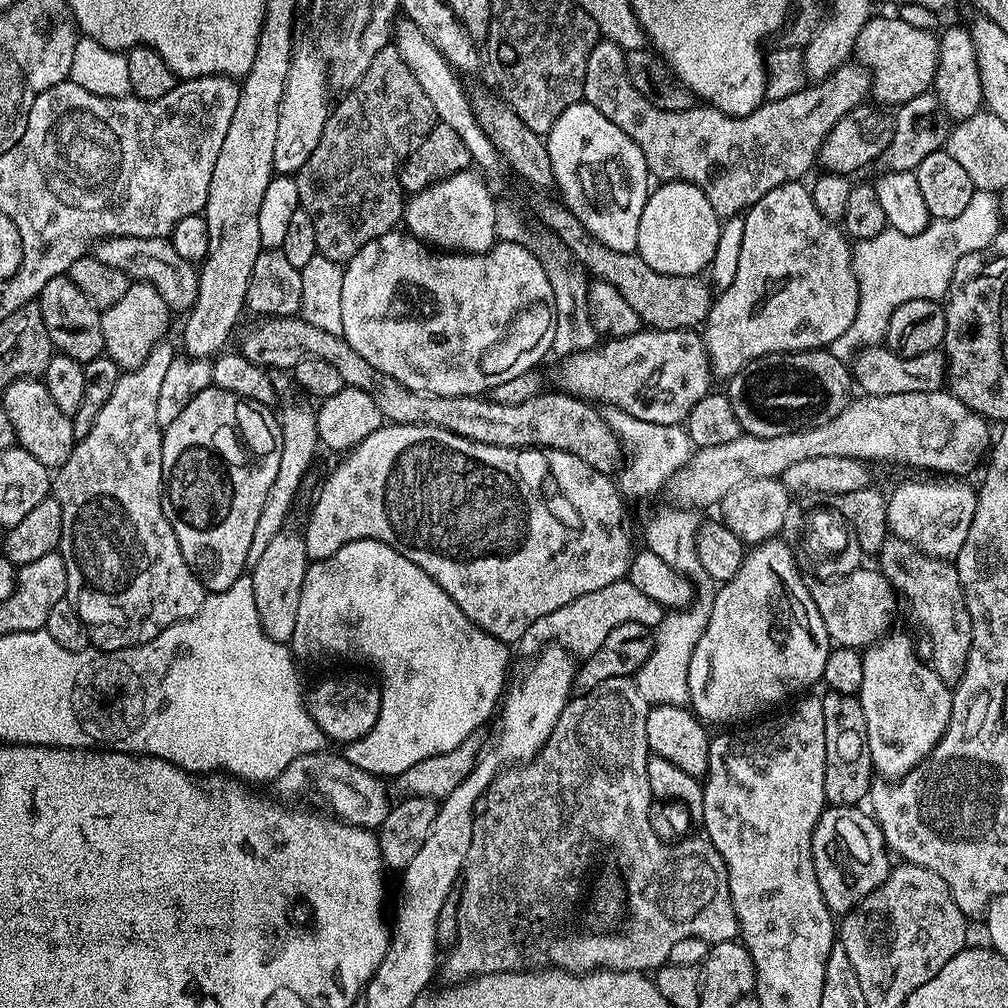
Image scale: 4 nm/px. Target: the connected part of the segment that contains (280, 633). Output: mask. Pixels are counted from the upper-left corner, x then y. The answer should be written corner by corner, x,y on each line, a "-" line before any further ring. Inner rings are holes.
280,531
271,539
256,565
250,568
254,586
254,606
262,622
262,630
279,644
288,644
294,634
294,621
298,618
298,602
302,598
302,582
310,561
306,554
304,537
299,531

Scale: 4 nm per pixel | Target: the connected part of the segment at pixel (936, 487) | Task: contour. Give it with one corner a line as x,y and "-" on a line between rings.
960,478
930,479
934,480
908,480
887,493
888,531
895,539
908,540
939,560
952,560
962,550
966,534
970,534
977,489

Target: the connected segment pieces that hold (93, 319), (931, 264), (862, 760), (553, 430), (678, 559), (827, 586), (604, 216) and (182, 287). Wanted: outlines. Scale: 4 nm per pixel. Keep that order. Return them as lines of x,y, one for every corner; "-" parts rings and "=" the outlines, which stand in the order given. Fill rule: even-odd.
65,274
58,278
50,278
50,282
42,286
38,303
42,310
42,322
46,322
46,334
50,334
50,342
59,355
74,358
83,365
105,355
101,309
92,305
90,298
86,298
86,294
82,294
82,290
74,286
69,276
=
977,190
958,218
932,220
922,234
907,236
887,227
874,238
855,241
851,250
852,269
858,282
858,310
846,334
830,346
832,353
838,359
847,361
862,348
877,347
884,339
886,326
890,324
890,314
894,314
902,302
939,301
947,297
954,266
958,266
966,254
990,246
1001,230
997,193
=
825,691
822,696
822,718
826,722
824,799
829,805
838,808
863,805
872,788
874,769
868,749
866,714
862,714
859,699
856,696
=
282,316
260,318
255,322
257,324
250,325
240,336
238,351
241,356
265,370
292,370
308,356
322,358
322,362
330,362
330,366
338,370
344,385
370,394
378,410
382,410
385,421
434,426
490,446
562,450
574,454
574,458
582,458
586,466
594,466
594,470
609,474
621,467
620,440
612,433
612,427
604,421
603,415
579,396
569,396
563,390
544,390
526,402
503,404
484,396
426,394
410,390
402,386
402,382
390,378
390,374
382,374
382,370
370,366
370,362
366,362
366,358
362,358
362,354
358,354
358,350
354,350
343,336
318,330
318,326
310,326
310,322
302,318
=
671,506
672,508
660,508
648,520
648,525
644,528
643,547
654,554
658,554
667,566
673,568
676,573
680,573
690,579
695,588
695,597
687,608
672,610
664,617
664,621
660,623
654,630
656,641
654,642
654,650
650,654
650,658
646,658
646,662
642,662
642,666
635,674
635,682
638,686
638,694
642,694
642,698
646,698
648,705
654,704
688,704
688,671
690,670
690,654
694,654
694,646
698,642
698,638
702,638
702,634
706,630
706,622
710,618
710,610
712,609
712,597
714,595
714,581
710,578
710,574
706,574
706,570
702,566
702,562
698,558
694,547
694,532
690,527
688,529
689,509
684,506
=
861,566
835,580
813,579
808,584
808,592
814,598
814,606
818,606
818,614
822,614
822,622
826,622
828,638
833,645
863,650
893,627
892,615
896,612
898,596
875,567
=
583,102
570,106
562,113
562,118
558,118
558,122
554,122
548,131
546,143
550,166
554,166
559,199
571,210
574,218
578,218
578,222
582,222
582,226
586,226
586,230
598,238
598,242
610,246
610,250
635,252
638,246
638,222
642,222
642,210
650,191
650,173
640,147
622,130
618,130
618,126
614,126
606,114
=
133,236
107,237
96,246
99,260
108,266
122,270
136,282
147,282
154,286
171,311
185,313
197,300
197,282
199,271
193,264
186,262
174,251
172,242
167,237
134,238

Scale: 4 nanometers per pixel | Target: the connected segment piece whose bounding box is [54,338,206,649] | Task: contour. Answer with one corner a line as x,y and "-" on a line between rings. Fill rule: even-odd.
163,338
158,341
150,350
146,362
142,362
142,366
121,371
118,386
114,386
114,394
110,394
106,406
102,406
102,410
98,410
98,418
94,418
94,426
90,426
90,434
86,434
86,438
76,441
76,445
72,447
70,458
66,458
66,462
54,476
54,499
62,506
62,538
58,551
66,562
67,599
72,601
76,613
82,617
89,629
94,630
95,635
97,632
105,640
103,643
109,649
128,648
131,644
146,642
150,638
162,634
162,630
166,630
166,626
174,626
178,622
190,619
191,616
197,616
201,608
204,607
205,586
196,576
196,571
188,565
186,558
182,558
182,546
178,546
178,538
162,510
162,496
164,494
162,442
164,434
157,419
157,401
166,370
169,369
172,360
178,356
177,350
172,349
169,340

